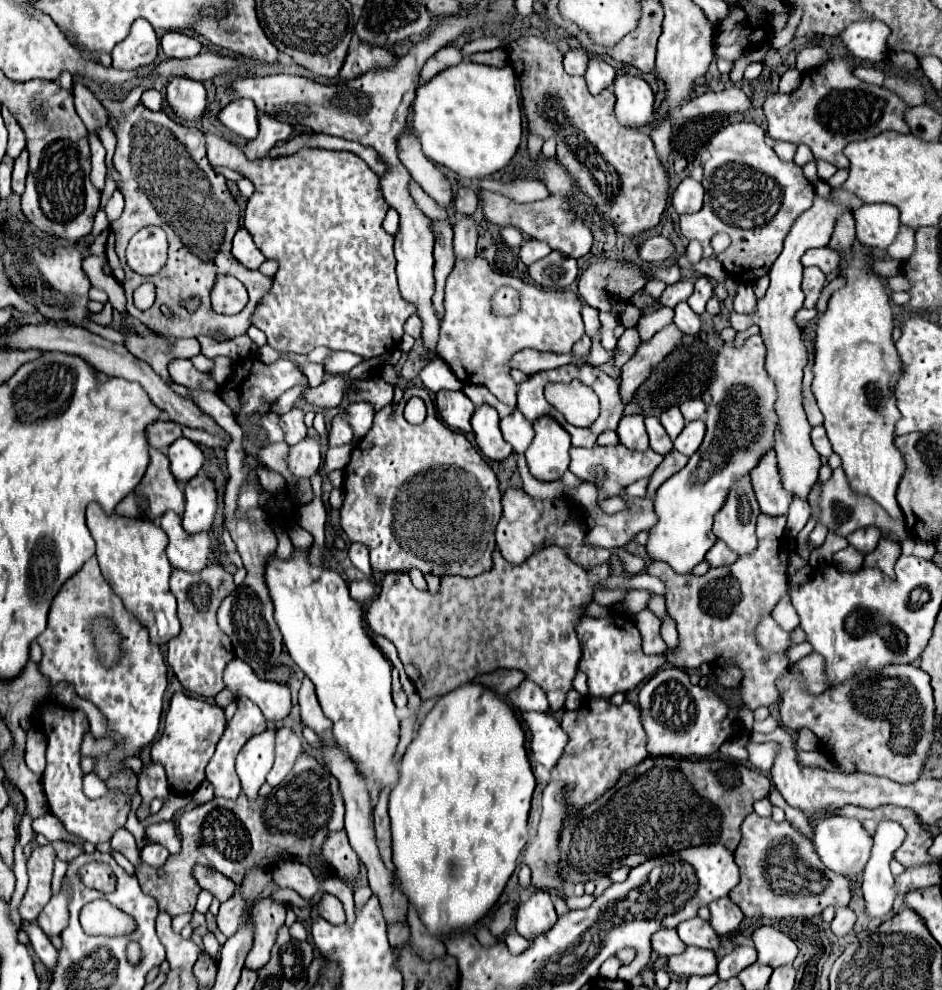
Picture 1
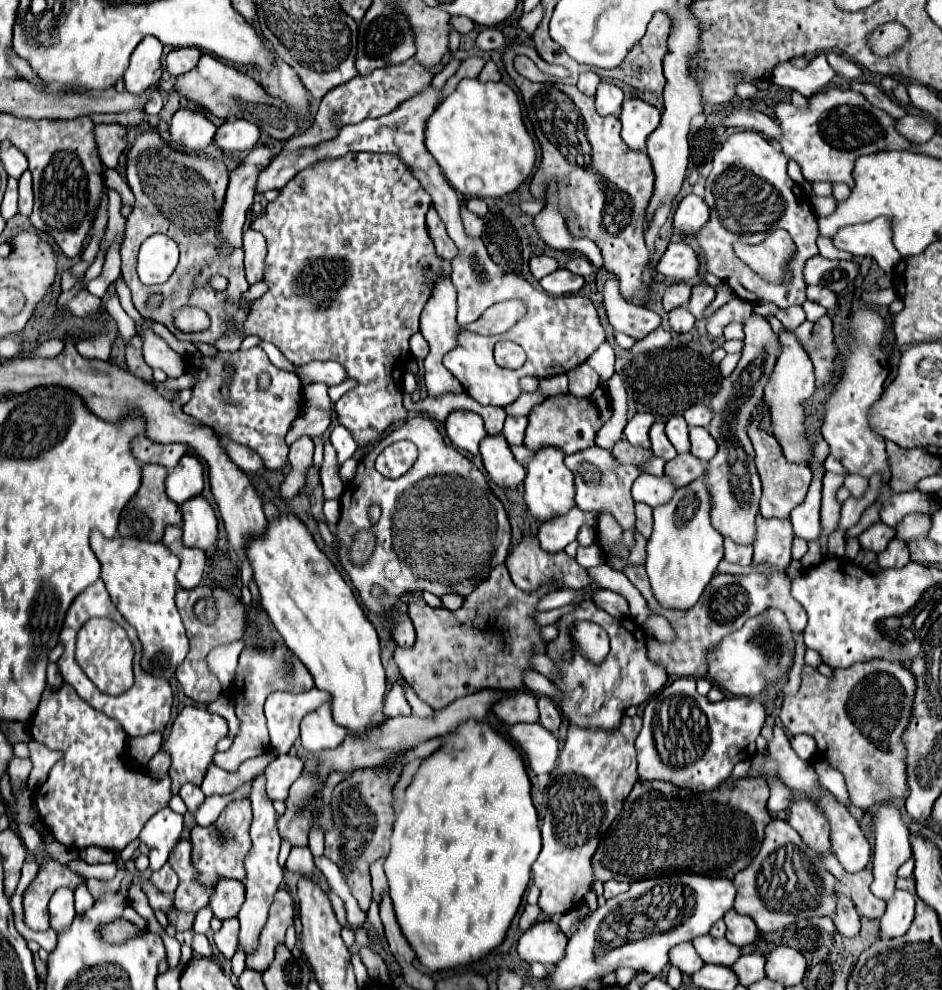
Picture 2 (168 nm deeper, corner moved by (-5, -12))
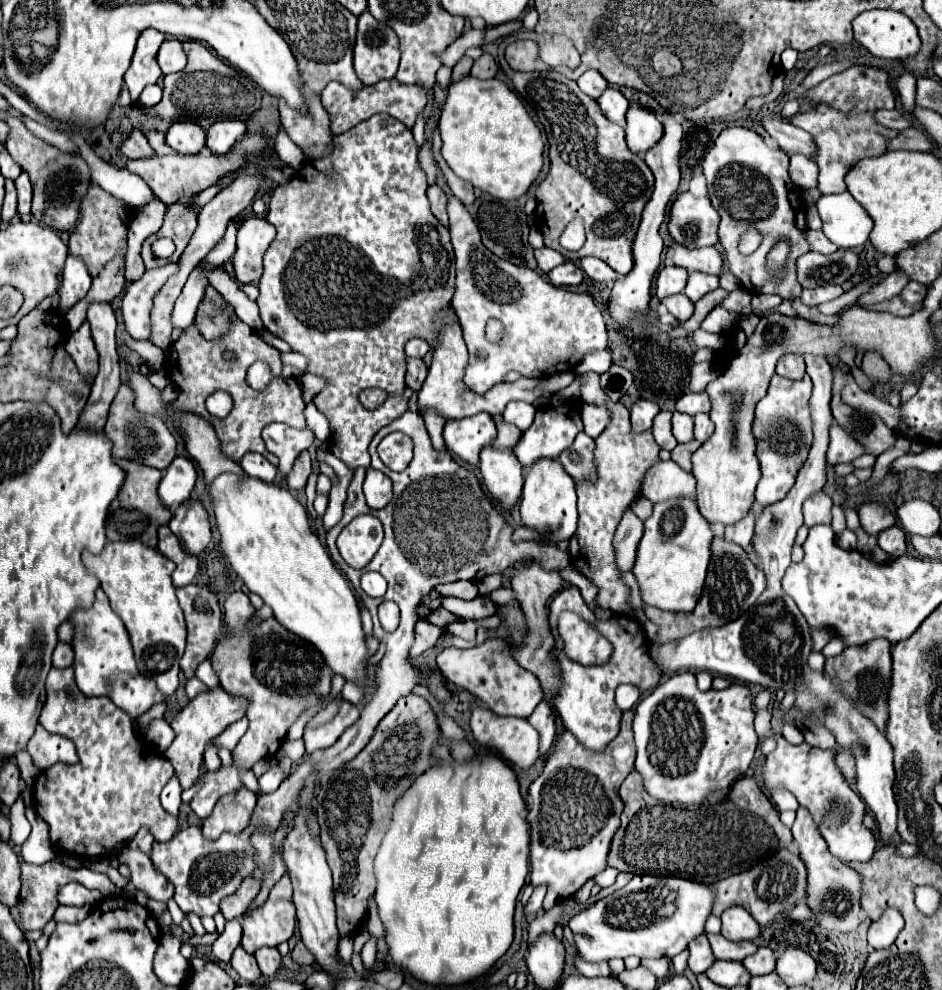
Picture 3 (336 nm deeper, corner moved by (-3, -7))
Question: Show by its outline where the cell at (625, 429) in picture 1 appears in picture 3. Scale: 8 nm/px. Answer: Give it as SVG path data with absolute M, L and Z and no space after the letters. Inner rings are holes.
M639 399L631 405L631 427L633 433L643 433L647 429L651 429L655 415L659 413L657 403L647 401L647 399Z

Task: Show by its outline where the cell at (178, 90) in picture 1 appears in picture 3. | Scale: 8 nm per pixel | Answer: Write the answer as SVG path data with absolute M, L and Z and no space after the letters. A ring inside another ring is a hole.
M175 121L167 131L167 145L181 155L197 155L205 147L205 131L191 121Z

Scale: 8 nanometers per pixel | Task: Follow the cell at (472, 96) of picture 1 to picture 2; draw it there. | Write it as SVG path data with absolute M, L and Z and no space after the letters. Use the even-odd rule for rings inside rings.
M469 78L461 80L455 92L447 96L429 118L425 130L425 146L439 162L445 178L465 198L501 198L515 192L531 176L537 160L535 142L523 124L519 98L503 82L479 82Z

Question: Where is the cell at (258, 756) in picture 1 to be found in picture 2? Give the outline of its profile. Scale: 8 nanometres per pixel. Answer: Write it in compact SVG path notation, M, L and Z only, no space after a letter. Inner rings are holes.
M263 774L253 780L253 790L251 790L251 796L249 796L249 800L253 804L253 824L251 824L253 846L251 846L247 858L245 858L245 870L247 870L245 888L247 888L247 898L245 898L245 902L241 906L241 912L239 912L239 922L241 922L239 944L245 948L247 954L255 948L259 932L263 930L263 926L267 922L267 912L269 912L269 906L273 902L273 896L275 896L279 884L283 882L283 868L277 862L279 846L281 846L281 836L277 832L277 826L275 826L277 814L275 814L275 808L273 808L271 800L265 794L263 780L265 780Z

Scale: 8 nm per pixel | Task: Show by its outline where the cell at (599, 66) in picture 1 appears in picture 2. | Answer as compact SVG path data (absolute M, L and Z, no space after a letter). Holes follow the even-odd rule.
M601 82L595 96L597 112L601 116L619 116L623 104L623 90L611 82Z

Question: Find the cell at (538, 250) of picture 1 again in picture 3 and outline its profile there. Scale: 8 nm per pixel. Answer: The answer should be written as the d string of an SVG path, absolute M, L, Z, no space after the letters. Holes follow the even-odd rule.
M547 247L535 249L535 259L537 259L537 265L543 273L549 273L553 267L565 263L565 257L561 253L557 253L553 249L547 249Z

